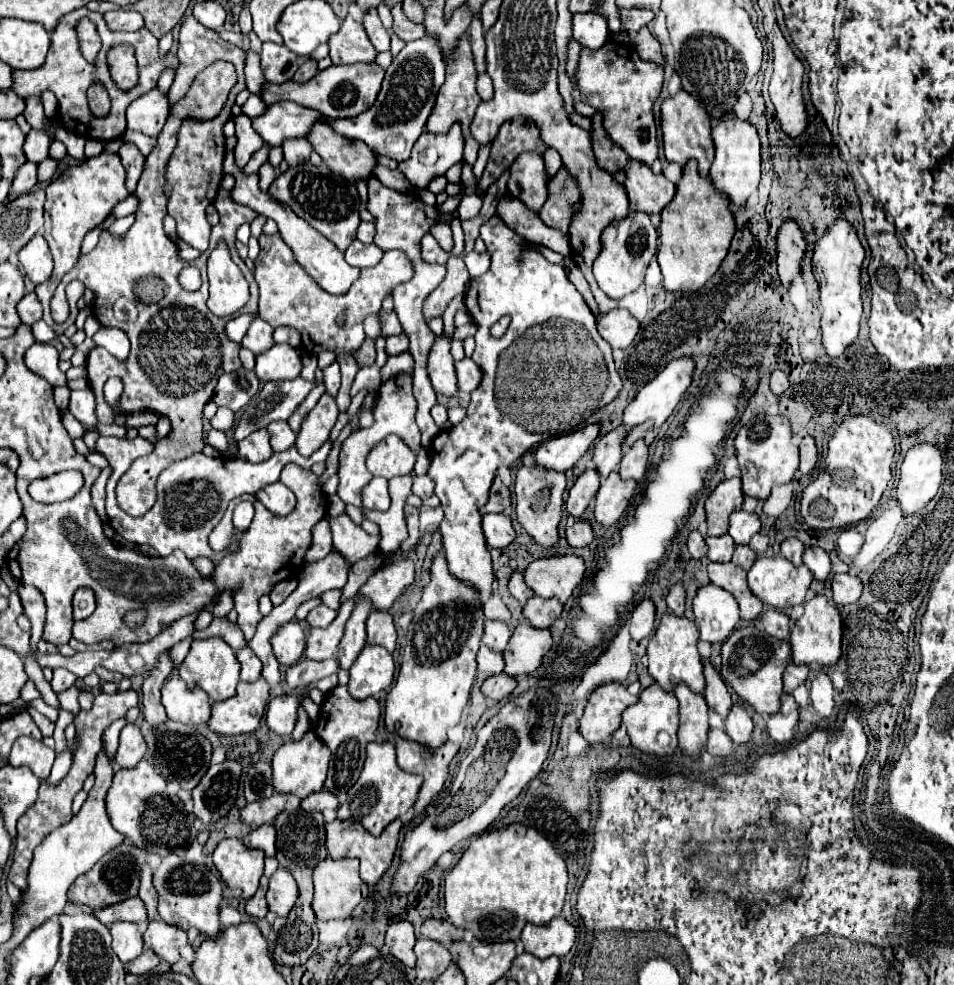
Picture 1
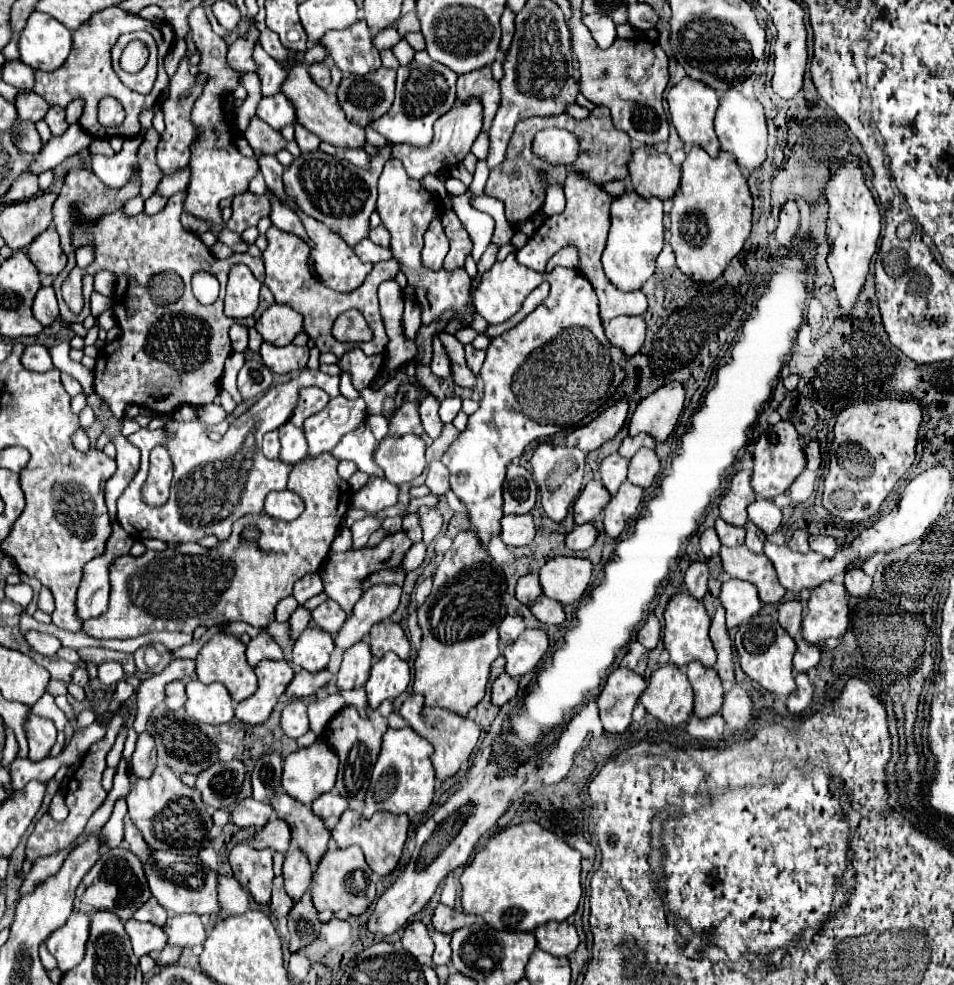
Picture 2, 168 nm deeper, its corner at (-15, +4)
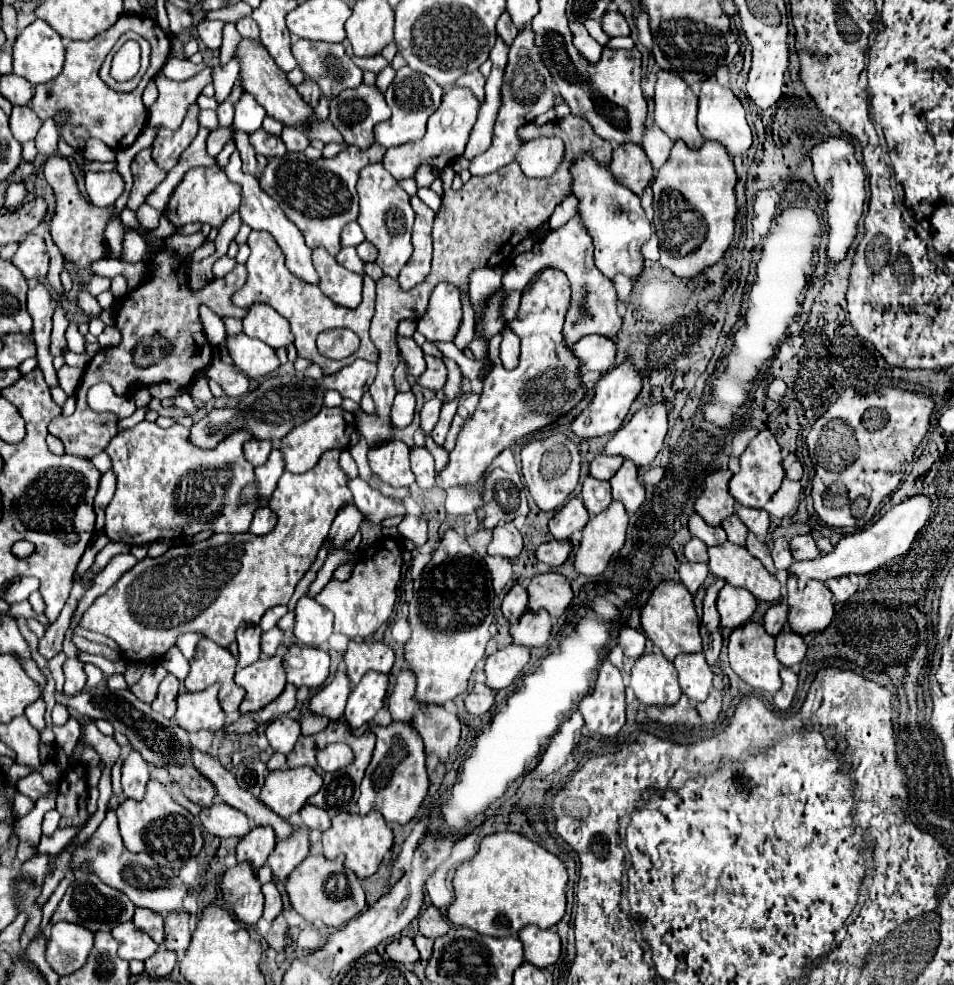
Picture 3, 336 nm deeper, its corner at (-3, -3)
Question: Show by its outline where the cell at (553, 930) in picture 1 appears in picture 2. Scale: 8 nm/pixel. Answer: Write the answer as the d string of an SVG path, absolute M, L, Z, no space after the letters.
M549 921L539 929L535 929L535 937L537 937L537 945L555 957L571 955L579 945L577 929L569 921L563 923Z

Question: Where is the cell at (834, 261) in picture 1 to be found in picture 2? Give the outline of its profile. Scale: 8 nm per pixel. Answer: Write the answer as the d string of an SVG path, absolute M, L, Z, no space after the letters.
M855 157L845 159L843 167L827 183L827 201L829 201L827 237L831 243L827 265L835 277L835 291L841 305L841 317L845 321L853 321L855 319L853 311L857 307L859 293L865 285L871 257L877 251L877 239L881 231L879 207L875 205L875 199L863 181L863 171L859 169Z

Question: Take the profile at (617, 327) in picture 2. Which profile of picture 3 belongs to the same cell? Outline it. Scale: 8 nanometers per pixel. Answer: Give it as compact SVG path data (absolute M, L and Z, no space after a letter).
M583 336L571 346L573 356L579 360L579 374L607 372L615 364L615 344L603 336Z

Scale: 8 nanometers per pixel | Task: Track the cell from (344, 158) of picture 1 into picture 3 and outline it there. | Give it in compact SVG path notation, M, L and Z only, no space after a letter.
M243 38L237 44L237 50L235 50L233 56L239 60L239 68L241 68L239 70L239 80L241 80L243 90L251 92L269 116L277 118L279 122L283 122L287 126L297 126L297 124L313 118L313 110L307 108L307 104L303 104L301 96L297 96L297 90L291 84L287 84L285 74L279 72L279 68L275 68L275 62L271 60L269 52L263 48L261 42Z

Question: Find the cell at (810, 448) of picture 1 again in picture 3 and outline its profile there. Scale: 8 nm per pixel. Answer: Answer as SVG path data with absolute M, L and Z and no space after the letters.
M787 454L785 456L783 470L785 470L785 478L789 478L789 480L801 480L801 476L803 476L803 466L797 460L795 454Z

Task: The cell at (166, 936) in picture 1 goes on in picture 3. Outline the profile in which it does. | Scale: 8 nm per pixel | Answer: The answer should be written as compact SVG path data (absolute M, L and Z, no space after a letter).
M169 912L165 916L165 944L167 950L185 950L191 942L189 914L187 912Z

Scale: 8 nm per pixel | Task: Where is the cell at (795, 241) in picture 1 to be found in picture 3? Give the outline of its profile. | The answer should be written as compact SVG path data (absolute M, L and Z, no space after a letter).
M759 190L755 192L753 198L753 208L755 208L755 218L753 218L753 230L759 236L769 234L769 226L773 224L773 218L777 214L777 202L769 190Z

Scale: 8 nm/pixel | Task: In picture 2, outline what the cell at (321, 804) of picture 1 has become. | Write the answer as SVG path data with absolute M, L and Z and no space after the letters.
M335 791L323 793L319 799L313 801L313 813L323 819L327 819L331 815L341 815L347 809L349 809L349 801Z

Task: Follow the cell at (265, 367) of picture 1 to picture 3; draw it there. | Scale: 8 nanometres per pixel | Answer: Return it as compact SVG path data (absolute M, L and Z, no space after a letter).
M243 332L237 336L227 334L225 346L227 346L233 362L237 364L237 368L249 378L261 378L279 368L275 350L271 346L267 346L265 342L249 338Z

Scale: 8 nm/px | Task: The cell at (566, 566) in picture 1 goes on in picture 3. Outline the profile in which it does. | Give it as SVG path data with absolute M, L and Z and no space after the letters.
M547 572L533 576L527 584L527 594L529 594L529 610L547 610L553 620L557 620L569 602L573 600L571 586L565 576L559 572Z

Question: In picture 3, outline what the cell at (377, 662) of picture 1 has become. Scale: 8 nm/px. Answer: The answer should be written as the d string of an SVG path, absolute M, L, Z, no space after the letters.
M367 672L363 680L351 690L347 698L345 718L351 730L373 720L373 716L383 708L383 700L387 694L389 680L387 676L379 676L379 672Z

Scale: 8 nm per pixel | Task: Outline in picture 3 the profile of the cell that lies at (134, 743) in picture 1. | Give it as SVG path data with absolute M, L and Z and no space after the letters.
M129 752L129 756L123 762L121 768L121 786L125 798L133 800L143 800L145 786L149 782L149 766L147 762L139 756L139 752Z

